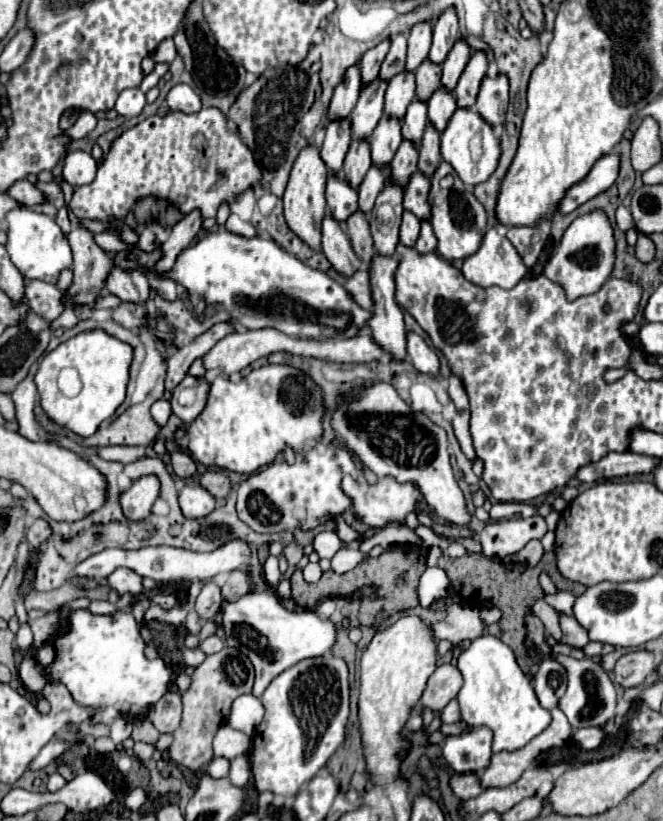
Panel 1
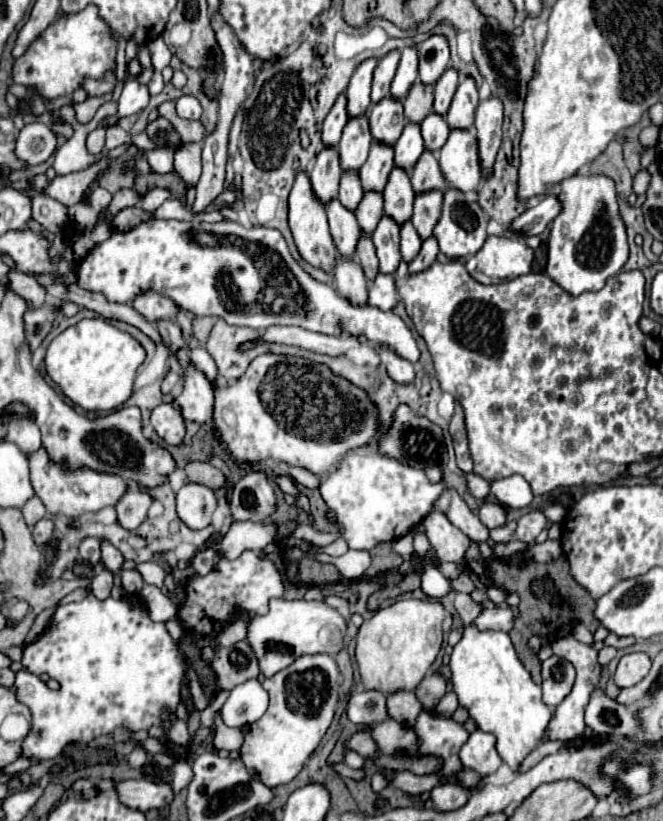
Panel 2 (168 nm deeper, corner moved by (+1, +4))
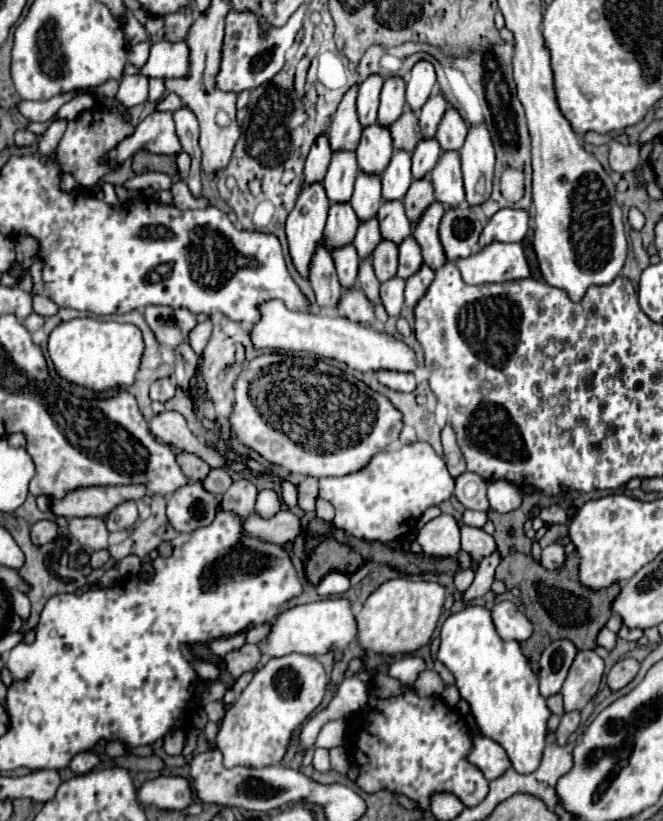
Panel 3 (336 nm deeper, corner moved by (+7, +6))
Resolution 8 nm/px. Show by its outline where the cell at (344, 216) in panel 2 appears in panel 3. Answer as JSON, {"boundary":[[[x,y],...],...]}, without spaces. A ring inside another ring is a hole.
{"boundary":[[[353,244],[343,246],[341,250],[333,250],[331,252],[335,268],[337,268],[337,276],[343,288],[353,288],[357,282],[357,268],[359,268],[359,256]]]}

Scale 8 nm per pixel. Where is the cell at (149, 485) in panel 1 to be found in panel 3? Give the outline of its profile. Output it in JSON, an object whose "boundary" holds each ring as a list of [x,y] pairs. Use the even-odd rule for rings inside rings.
{"boundary":[[[123,502],[119,504],[107,518],[107,530],[109,532],[119,532],[119,530],[129,530],[137,522],[137,504],[135,502]]]}

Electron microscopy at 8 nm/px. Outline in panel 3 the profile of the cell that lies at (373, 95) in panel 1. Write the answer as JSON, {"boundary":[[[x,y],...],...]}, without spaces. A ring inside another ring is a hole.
{"boundary":[[[335,152],[329,164],[329,170],[323,180],[323,188],[327,194],[329,204],[349,202],[353,194],[353,182],[359,172],[355,152]]]}

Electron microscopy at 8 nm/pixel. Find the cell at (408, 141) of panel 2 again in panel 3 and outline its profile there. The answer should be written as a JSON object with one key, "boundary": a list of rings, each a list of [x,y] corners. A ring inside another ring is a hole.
{"boundary":[[[395,150],[387,170],[381,176],[383,200],[403,200],[411,182],[411,156],[405,150]]]}

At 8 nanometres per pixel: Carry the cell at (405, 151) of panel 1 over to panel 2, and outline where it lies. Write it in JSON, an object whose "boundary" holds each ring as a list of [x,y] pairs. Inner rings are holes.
{"boundary":[[[395,166],[391,170],[383,196],[385,196],[385,214],[395,218],[395,222],[403,224],[411,218],[415,192],[411,190],[409,174],[401,166]]]}

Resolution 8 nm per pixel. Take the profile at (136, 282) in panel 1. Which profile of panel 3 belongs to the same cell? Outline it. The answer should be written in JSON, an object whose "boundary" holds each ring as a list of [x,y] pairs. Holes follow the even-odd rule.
{"boundary":[[[147,306],[145,320],[149,328],[155,332],[157,342],[167,346],[169,350],[177,348],[177,344],[187,342],[189,332],[197,326],[197,316],[189,310],[173,310],[167,306]]]}

